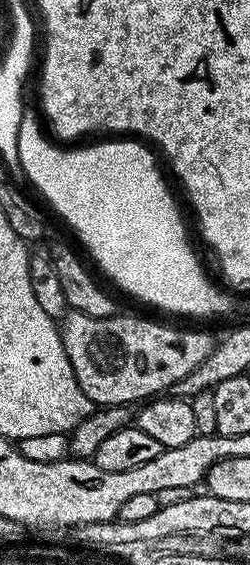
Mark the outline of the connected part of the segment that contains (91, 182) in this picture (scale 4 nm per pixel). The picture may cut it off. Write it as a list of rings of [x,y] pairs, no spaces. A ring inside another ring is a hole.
[[[25,115],[18,131],[18,155],[24,168],[24,177],[32,180],[33,187],[80,236],[80,241],[88,248],[89,255],[100,264],[101,271],[118,288],[125,289],[130,296],[137,297],[148,305],[157,305],[158,308],[169,309],[172,313],[208,317],[211,313],[226,312],[232,301],[219,293],[203,273],[200,261],[188,242],[188,233],[180,222],[180,209],[176,206],[155,159],[152,158],[153,150],[136,139],[112,140],[116,141],[88,145],[85,149],[59,149],[44,138],[39,123],[32,115]]]

